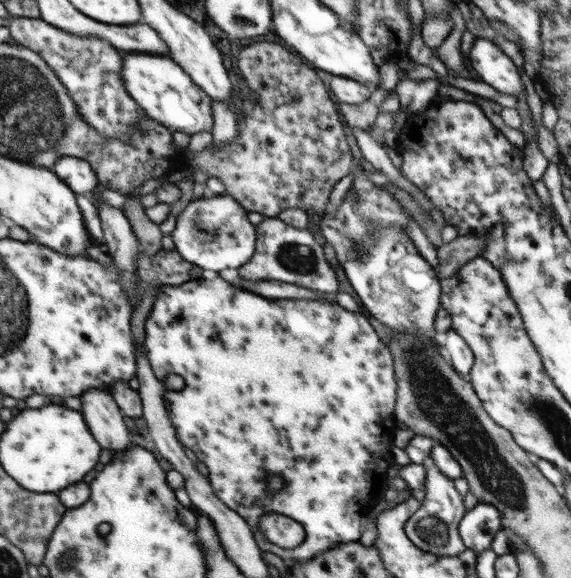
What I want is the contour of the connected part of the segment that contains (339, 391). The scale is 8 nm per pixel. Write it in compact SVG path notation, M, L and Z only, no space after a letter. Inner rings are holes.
M219 275L213 280L203 277L191 279L179 286L159 286L157 299L150 310L144 324L144 350L149 359L154 375L163 383L168 374L178 374L183 377L185 386L180 390L163 391L164 403L168 412L169 420L175 427L178 441L188 451L195 461L205 464L209 469L209 483L213 487L215 496L224 502L231 511L239 514L249 527L255 537L257 546L262 551L273 552L284 560L296 559L307 561L316 554L325 552L339 543L359 541L362 535L362 524L364 517L377 506L385 497L389 488L386 471L392 463L391 447L395 432L400 427L394 408L396 405L396 374L394 371L393 355L388 345L381 341L367 316L363 313L356 313L346 310L337 302L326 300L267 300L263 296L251 294L247 290L241 290L237 286L231 286ZM327 414L337 414L341 420L351 422L353 418L353 430L327 430ZM269 474L281 474L283 476L283 489L277 493L269 493L269 484L262 481ZM271 514L281 514L301 524L306 532L305 540L295 548L281 548L269 542L259 531L260 518Z

